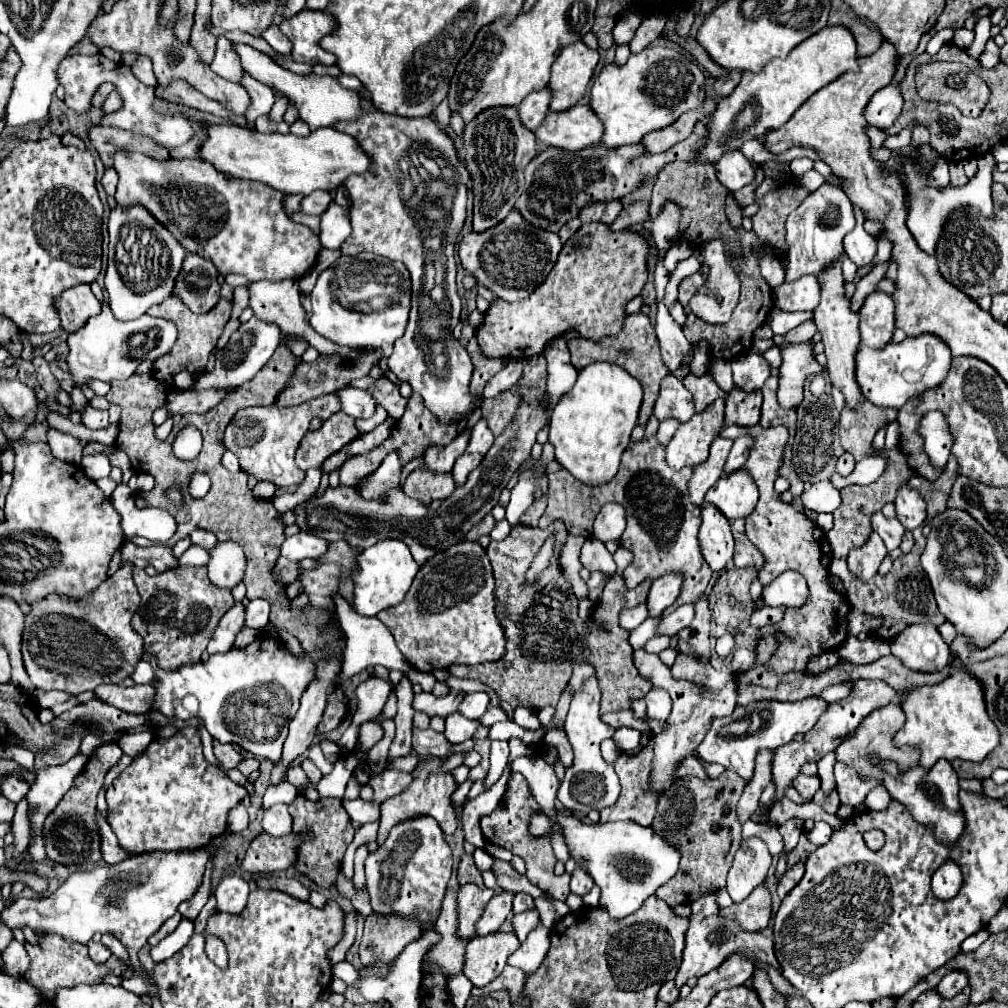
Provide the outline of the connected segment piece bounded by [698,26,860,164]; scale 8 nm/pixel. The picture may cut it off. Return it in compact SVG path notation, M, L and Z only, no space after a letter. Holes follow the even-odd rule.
M826 26L818 34L812 34L810 38L806 38L806 42L802 42L802 46L794 48L786 60L772 60L760 72L744 72L736 90L718 102L718 108L712 116L712 124L708 128L710 138L702 146L698 160L706 160L706 162L714 164L726 150L740 148L742 142L746 142L750 138L758 138L766 130L784 126L790 120L790 116L814 92L818 92L826 84L834 82L838 76L842 76L848 70L852 70L852 72L860 70L856 64L854 34L850 34L850 30L846 30L846 26ZM746 108L754 110L752 112L754 118L744 130L738 130L734 126L734 120Z

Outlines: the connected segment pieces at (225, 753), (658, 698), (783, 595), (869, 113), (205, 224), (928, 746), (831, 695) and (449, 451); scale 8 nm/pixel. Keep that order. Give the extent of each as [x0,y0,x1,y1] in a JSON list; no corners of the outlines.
[[214,740,242,770],[646,688,672,722],[762,572,810,608],[864,86,904,130],[114,152,322,282],[892,658,1000,770],[818,682,853,703],[424,428,470,472]]

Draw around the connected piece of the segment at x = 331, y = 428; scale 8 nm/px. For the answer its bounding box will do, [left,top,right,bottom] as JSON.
[295,412,360,470]

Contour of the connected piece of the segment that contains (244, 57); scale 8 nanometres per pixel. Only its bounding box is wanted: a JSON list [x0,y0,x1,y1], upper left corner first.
[232,42,362,130]

